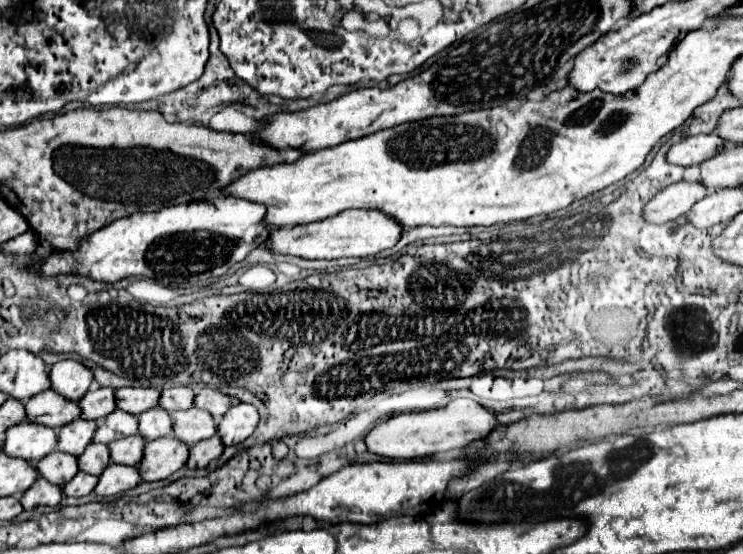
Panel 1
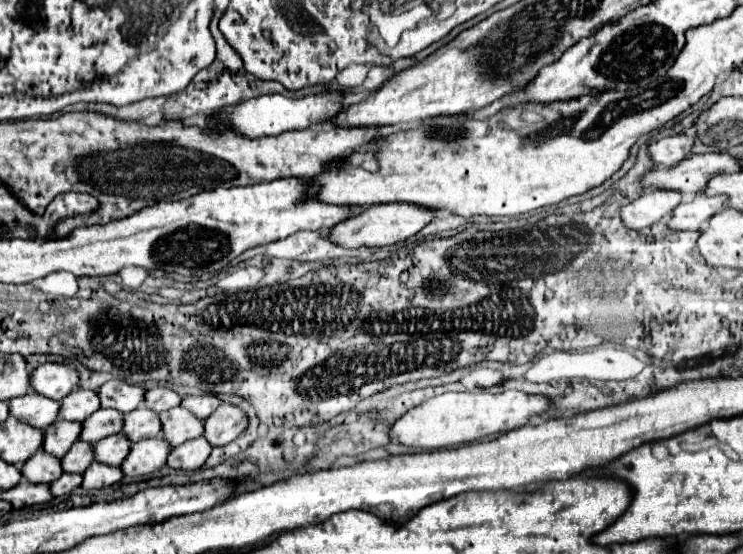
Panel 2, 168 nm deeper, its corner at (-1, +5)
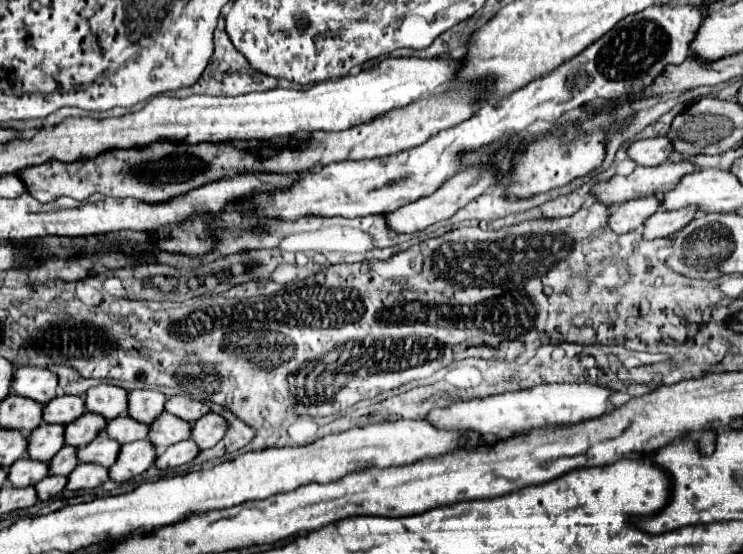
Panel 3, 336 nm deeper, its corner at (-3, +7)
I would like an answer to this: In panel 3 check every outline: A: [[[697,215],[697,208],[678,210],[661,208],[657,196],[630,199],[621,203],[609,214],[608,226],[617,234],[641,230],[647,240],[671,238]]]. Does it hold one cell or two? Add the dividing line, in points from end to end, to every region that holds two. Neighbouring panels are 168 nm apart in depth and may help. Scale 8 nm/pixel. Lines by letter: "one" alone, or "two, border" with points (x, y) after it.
A: two, border (660, 208), (644, 222), (642, 230)

